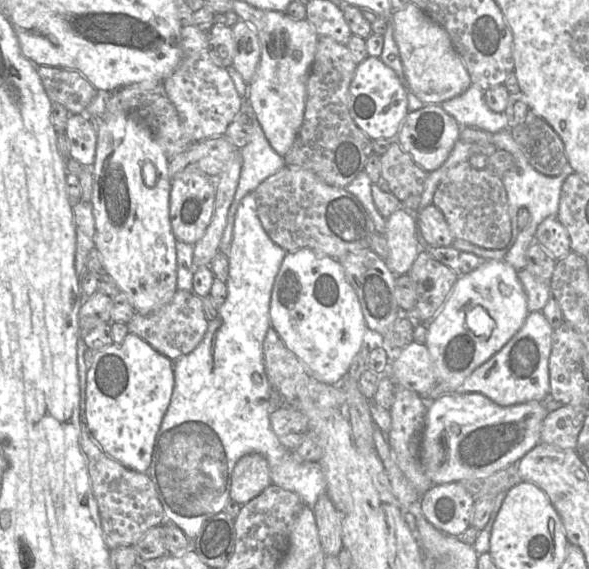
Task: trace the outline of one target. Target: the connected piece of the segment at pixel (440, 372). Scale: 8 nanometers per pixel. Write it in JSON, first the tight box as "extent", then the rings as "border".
{"extent":[425,259,529,386],"border":[[[489,259],[458,278],[453,290],[427,324],[425,345],[437,381],[460,386],[476,368],[488,361],[521,329],[529,311],[518,271],[502,259]]]}

